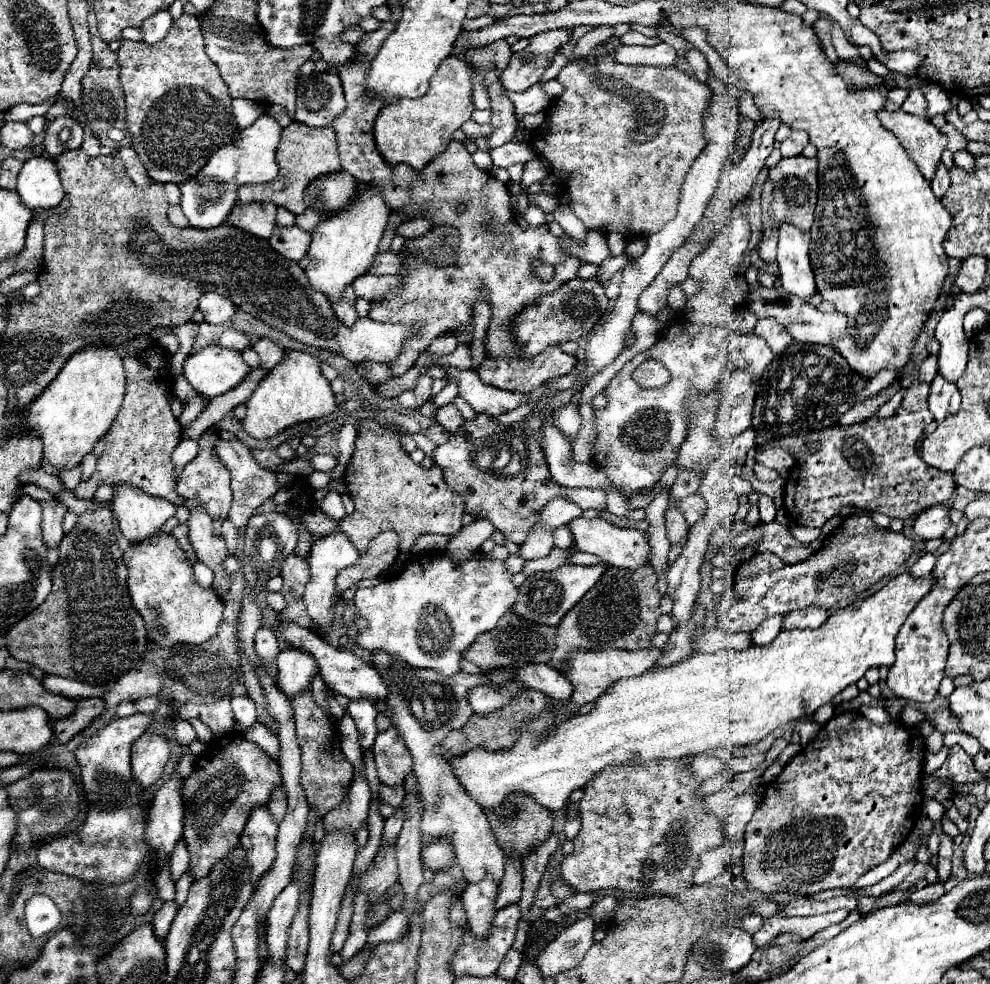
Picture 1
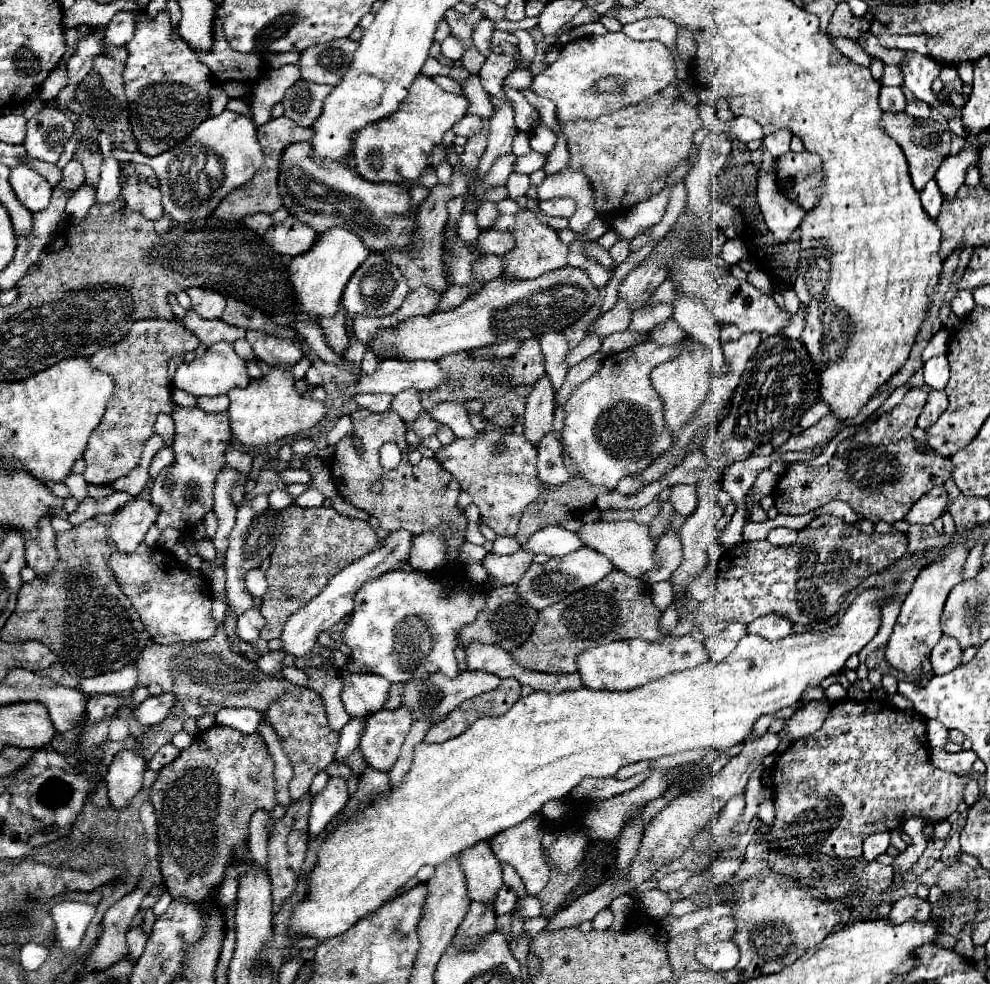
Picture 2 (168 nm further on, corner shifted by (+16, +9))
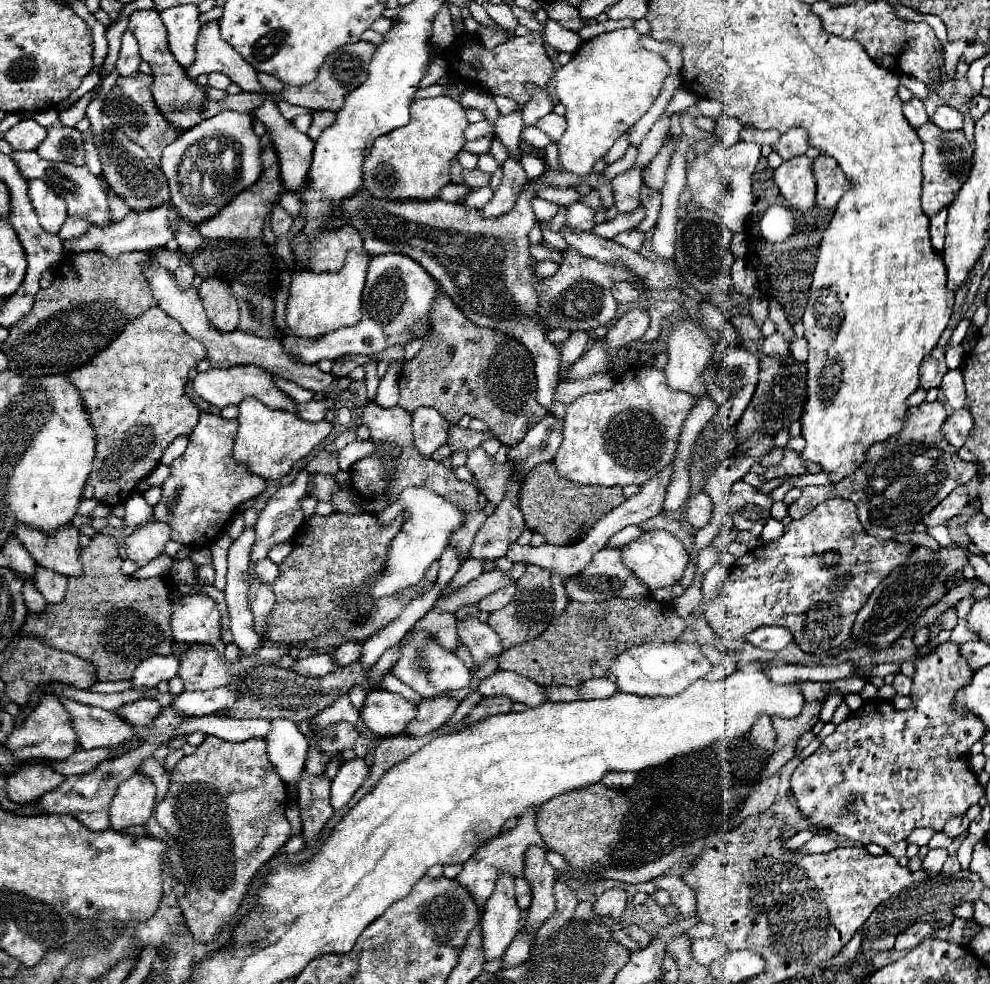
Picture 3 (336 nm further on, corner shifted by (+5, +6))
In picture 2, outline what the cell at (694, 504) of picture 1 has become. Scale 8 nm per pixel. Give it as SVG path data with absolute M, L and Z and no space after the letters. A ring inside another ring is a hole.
M674 485L672 493L670 493L670 503L672 503L674 511L688 517L690 513L694 513L694 509L698 505L696 487L694 485Z

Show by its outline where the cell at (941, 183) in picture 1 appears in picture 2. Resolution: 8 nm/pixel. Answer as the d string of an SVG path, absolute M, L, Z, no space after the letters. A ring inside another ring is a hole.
M932 179L932 183L928 183L928 187L920 193L920 197L922 197L922 207L924 207L924 211L928 211L928 215L936 221L938 215L940 215L942 197L940 197L940 191L938 191L938 185L936 185L934 179Z

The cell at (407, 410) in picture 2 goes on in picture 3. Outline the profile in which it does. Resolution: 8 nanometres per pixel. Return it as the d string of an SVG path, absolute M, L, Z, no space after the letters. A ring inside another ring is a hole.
M419 408L411 414L413 418L413 436L415 436L415 448L423 452L425 458L431 458L431 454L441 446L447 444L447 430L449 422L435 410L435 408Z

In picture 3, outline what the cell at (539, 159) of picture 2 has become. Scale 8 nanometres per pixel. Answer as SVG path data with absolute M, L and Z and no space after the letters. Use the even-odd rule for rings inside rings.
M635 28L613 30L583 42L571 62L555 72L555 94L567 110L567 130L557 142L561 170L577 176L591 174L593 164L613 142L653 106L669 72L661 54L643 48Z

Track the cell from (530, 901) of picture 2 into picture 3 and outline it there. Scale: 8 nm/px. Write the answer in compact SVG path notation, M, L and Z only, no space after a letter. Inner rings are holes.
M523 928L523 930L519 932L519 936L517 936L517 938L511 942L511 946L507 948L507 952L505 952L505 956L503 956L503 968L517 966L517 964L525 962L525 960L531 956L529 950L531 950L531 936L529 936L527 928Z

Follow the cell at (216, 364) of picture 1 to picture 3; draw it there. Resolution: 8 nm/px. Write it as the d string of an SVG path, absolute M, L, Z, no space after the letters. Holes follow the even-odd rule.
M231 366L227 370L221 370L221 368L211 368L207 372L199 372L197 378L193 380L193 386L195 386L195 392L207 400L209 404L213 406L219 406L219 408L225 408L229 404L239 404L245 396L253 396L257 400L261 400L265 406L269 408L279 408L279 410L289 410L289 412L295 412L295 404L289 396L285 396L271 380L271 376L267 374L267 370L259 368L259 366Z

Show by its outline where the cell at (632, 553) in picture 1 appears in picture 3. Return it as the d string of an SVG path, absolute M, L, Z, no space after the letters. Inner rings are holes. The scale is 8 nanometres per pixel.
M649 530L621 548L621 560L631 572L635 572L635 576L639 576L639 580L649 590L655 590L655 588L673 586L679 582L687 566L689 554L683 548L683 544L675 536L671 536L667 530Z

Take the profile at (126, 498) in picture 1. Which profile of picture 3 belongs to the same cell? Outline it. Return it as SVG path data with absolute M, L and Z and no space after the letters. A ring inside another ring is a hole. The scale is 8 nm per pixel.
M147 522L139 526L133 534L127 536L125 546L127 546L127 556L135 560L139 566L145 566L149 560L157 558L163 552L165 542L169 540L169 526L163 522Z

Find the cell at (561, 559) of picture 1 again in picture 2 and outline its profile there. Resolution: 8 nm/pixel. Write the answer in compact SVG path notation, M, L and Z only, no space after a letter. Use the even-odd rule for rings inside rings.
M516 551L514 555L500 557L500 555L486 555L482 559L482 565L490 579L494 579L498 585L512 585L522 579L524 571L532 563L532 553L528 551Z

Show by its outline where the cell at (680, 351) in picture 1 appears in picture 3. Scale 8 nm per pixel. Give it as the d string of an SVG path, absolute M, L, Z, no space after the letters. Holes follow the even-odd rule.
M629 366L611 390L583 394L567 406L563 442L553 462L559 474L571 482L641 486L673 462L681 424L691 408L693 398L667 388L659 368Z

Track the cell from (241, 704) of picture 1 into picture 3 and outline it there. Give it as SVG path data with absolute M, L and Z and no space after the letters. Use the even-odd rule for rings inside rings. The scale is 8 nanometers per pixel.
M271 720L271 730L265 736L265 744L267 756L271 758L277 774L285 782L297 782L309 748L309 740L299 732L297 724L291 720Z

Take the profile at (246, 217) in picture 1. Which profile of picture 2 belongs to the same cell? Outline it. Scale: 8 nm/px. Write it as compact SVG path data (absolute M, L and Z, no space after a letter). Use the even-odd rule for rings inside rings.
M260 213L260 215L252 215L248 219L244 219L246 227L252 227L252 231L256 231L258 235L264 235L274 223L272 223L272 217L266 215L266 213Z

